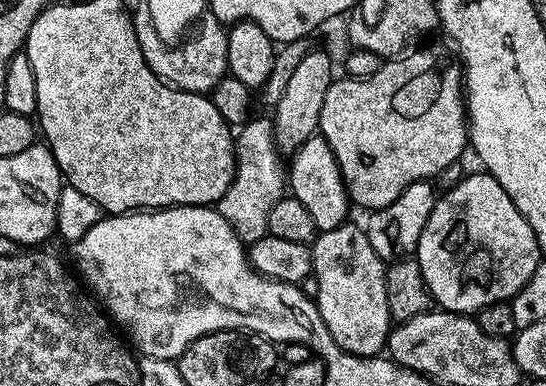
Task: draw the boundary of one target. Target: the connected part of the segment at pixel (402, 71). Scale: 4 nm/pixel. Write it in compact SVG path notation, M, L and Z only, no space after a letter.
M413 51L383 62L381 69L372 73L372 77L364 77L363 79L335 78L330 84L328 93L324 93L324 109L320 109L318 131L328 141L328 145L332 145L332 153L340 167L342 180L346 186L346 193L350 196L351 204L355 208L363 207L366 213L384 209L384 205L392 205L392 201L396 201L396 197L400 197L400 193L404 193L404 189L408 189L408 185L433 180L444 169L448 169L448 165L452 165L452 161L462 159L464 155L462 150L467 150L468 147L463 72L457 66L450 67L450 59L446 55L437 55L434 51Z

